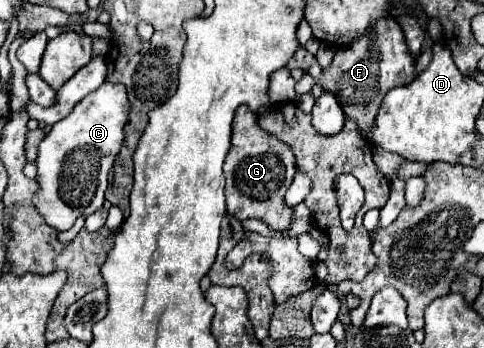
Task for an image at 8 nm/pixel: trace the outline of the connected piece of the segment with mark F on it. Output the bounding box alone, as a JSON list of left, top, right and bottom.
[317,18,417,144]

